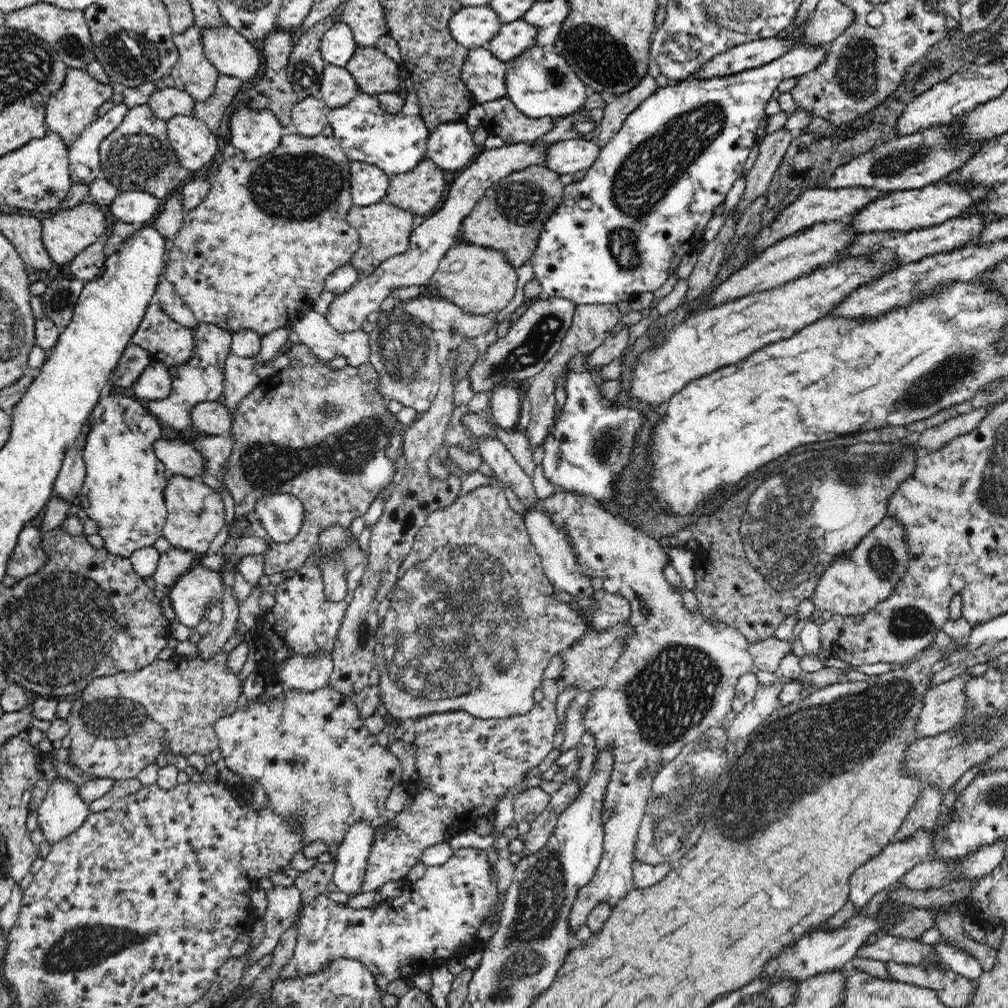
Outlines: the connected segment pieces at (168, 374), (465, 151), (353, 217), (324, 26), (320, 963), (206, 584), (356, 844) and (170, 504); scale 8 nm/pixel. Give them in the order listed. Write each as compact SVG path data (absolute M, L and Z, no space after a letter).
M152 359L130 387L131 395L146 400L164 400L172 390L172 370L163 362Z
M460 120L443 122L431 132L425 156L447 171L464 169L474 160L476 152L478 146L468 125Z
M383 201L371 206L354 205L350 208L347 216L348 224L358 229L361 240L361 247L354 253L350 263L356 268L359 278L370 276L385 260L408 250L414 230L412 221L415 217L412 213Z
M333 17L317 22L307 33L298 33L296 44L289 56L288 81L298 101L307 97L320 97L322 72L326 62L321 53L323 33L333 25Z
M462 847L456 850L454 849L452 856L450 856L450 858L448 858L444 864L440 864L440 866L426 867L426 871L422 878L413 882L412 886L408 886L408 888L406 888L406 894L402 893L392 900L391 906L386 906L380 903L379 905L373 907L352 909L344 907L341 905L341 903L335 903L334 901L328 899L326 894L317 896L305 908L303 916L299 922L298 940L294 948L294 952L292 956L290 956L290 960L286 960L286 964L280 968L280 972L278 972L278 978L276 978L276 980L272 980L272 986L270 986L270 990L272 990L273 986L282 979L291 979L296 977L304 978L308 975L315 975L316 973L325 971L332 961L338 959L352 959L358 960L360 963L364 964L364 966L368 967L368 971L370 971L370 973L372 973L372 977L374 977L374 983L378 985L378 989L386 992L392 981L400 977L402 979L409 979L409 975L412 974L416 969L420 969L423 966L423 963L427 960L433 964L444 963L451 958L459 957L461 955L464 956L467 950L482 946L481 941L477 937L478 928L480 928L480 926L482 926L482 922L484 922L484 920L486 920L486 918L492 914L492 906L494 906L494 902L496 902L496 900L498 900L498 888L496 885L494 885L494 883L492 883L492 879L490 879L490 863L488 863L486 851L484 849L470 847Z
M203 565L184 574L167 590L176 609L175 619L190 629L195 629L206 617L208 604L224 598L226 586L223 577L222 571L212 571Z
M354 824L338 848L333 882L338 891L352 898L363 892L366 862L372 846L375 829L370 824Z
M169 475L165 488L165 503L167 517L163 526L163 536L168 539L171 547L195 555L206 555L212 540L226 526L222 495L197 478Z

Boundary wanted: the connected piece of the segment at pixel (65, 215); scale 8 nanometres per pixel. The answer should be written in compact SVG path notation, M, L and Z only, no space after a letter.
M90 200L55 215L41 216L42 240L51 259L59 265L70 264L85 248L106 232L106 210Z

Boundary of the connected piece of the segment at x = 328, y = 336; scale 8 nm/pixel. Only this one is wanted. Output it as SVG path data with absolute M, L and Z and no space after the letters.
M314 310L302 312L292 325L299 336L299 344L305 345L317 357L333 359L344 356L347 364L356 367L369 361L368 333L362 329L338 332L324 315Z

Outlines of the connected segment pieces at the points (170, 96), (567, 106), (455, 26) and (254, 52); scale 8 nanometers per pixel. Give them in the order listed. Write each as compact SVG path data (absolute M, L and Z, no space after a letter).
M164 87L154 92L147 104L158 119L167 121L180 115L194 117L196 100L188 92L177 90L176 87Z
M536 45L507 64L509 66L506 78L507 98L512 100L522 114L530 118L551 116L557 120L584 109L584 104L590 96L589 89L572 66L555 51L544 51L542 47Z
M488 4L462 7L449 22L451 35L466 48L486 46L501 31L500 17Z
M230 25L201 29L201 33L206 56L220 75L250 81L264 69L260 51Z

